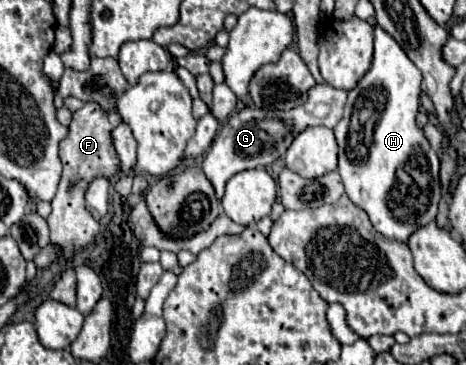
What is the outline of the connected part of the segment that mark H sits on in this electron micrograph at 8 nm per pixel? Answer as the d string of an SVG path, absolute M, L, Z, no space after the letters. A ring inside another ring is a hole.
M380 25L374 27L374 57L372 65L366 75L356 83L354 89L348 93L348 101L344 107L342 121L334 127L336 141L338 141L338 173L346 185L346 195L352 203L362 207L374 229L380 231L384 237L406 241L414 229L430 223L436 219L438 201L432 201L432 183L434 193L440 195L440 157L430 147L430 141L424 135L424 129L416 125L416 115L420 109L420 69L410 61L404 49L388 35ZM368 151L362 163L354 161L352 153Z

